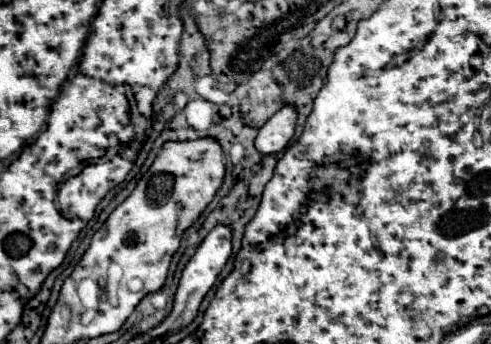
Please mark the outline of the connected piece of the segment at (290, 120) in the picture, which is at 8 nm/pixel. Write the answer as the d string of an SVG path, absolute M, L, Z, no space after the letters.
M285 104L271 120L265 122L265 126L259 130L255 138L255 148L261 154L275 154L283 150L291 136L295 134L297 124L297 112L293 104Z

